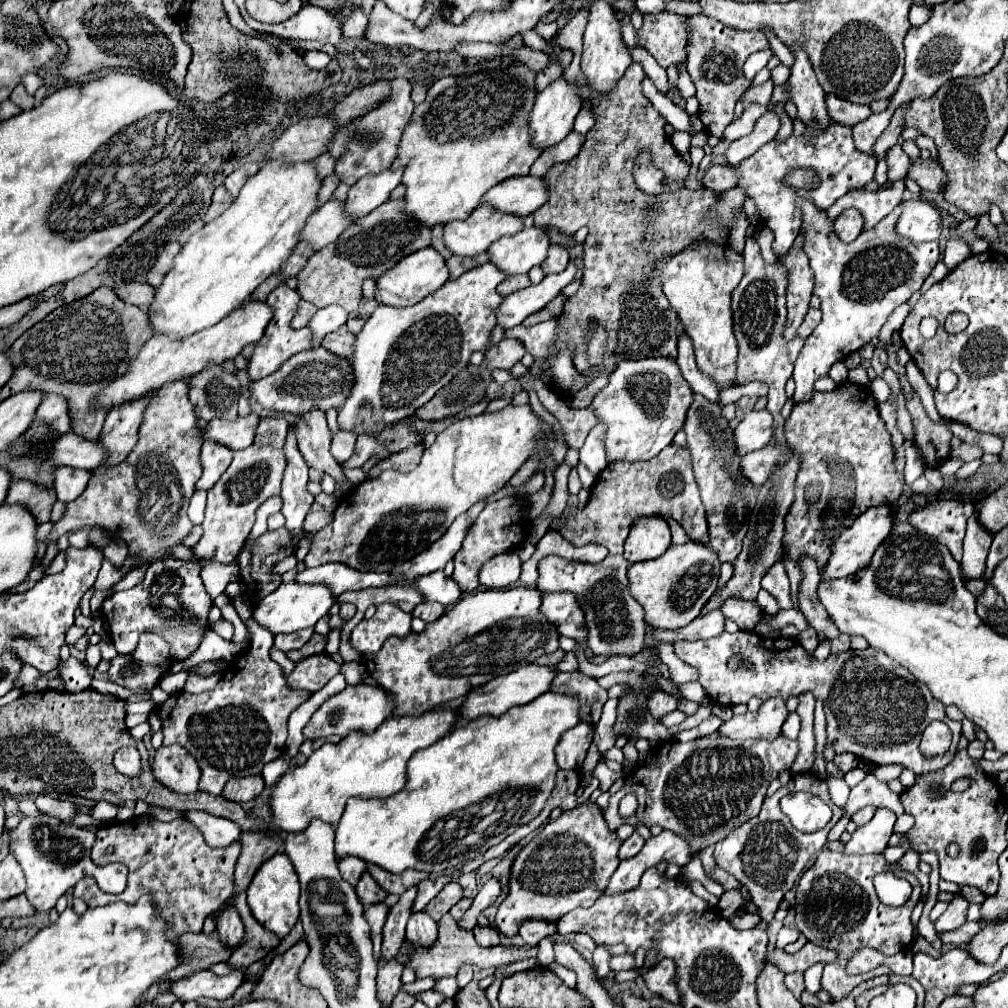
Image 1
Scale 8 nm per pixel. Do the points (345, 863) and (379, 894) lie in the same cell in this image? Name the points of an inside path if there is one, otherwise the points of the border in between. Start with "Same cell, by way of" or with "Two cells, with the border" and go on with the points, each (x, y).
Two cells, with the border (355, 887), (358, 885), (360, 878), (364, 875), (364, 872), (367, 871)

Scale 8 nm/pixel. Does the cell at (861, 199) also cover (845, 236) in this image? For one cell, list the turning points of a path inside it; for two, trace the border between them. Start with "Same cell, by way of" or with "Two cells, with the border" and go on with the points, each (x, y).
Two cells, with the border (836, 219), (838, 216), (840, 216), (842, 212), (844, 212), (844, 210), (855, 208), (864, 217), (865, 226), (863, 231)

